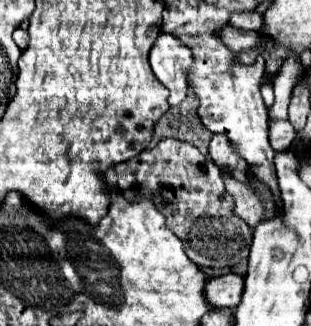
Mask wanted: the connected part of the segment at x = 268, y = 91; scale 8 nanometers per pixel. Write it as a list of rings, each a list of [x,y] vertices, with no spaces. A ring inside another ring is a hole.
[[[265,76],[264,79],[265,80],[261,86],[261,95],[267,109],[269,109],[274,103],[273,80],[268,80]]]

